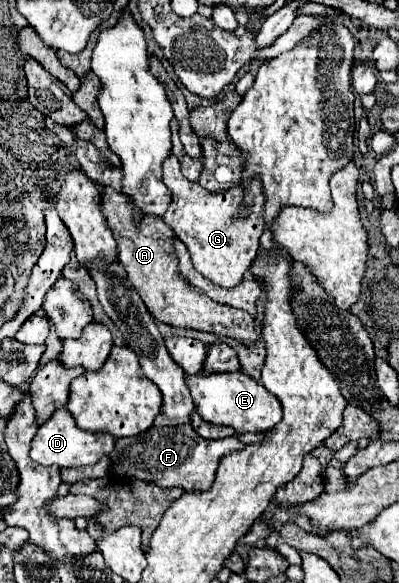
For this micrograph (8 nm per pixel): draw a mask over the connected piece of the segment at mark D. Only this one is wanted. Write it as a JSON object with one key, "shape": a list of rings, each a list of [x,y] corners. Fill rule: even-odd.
{"shape":[[[67,408],[57,410],[45,424],[39,426],[33,442],[31,442],[31,460],[35,460],[37,464],[43,466],[59,466],[59,468],[69,468],[69,466],[89,466],[99,462],[105,454],[109,454],[113,450],[115,438],[109,434],[91,434],[91,432],[83,432],[75,426],[73,416],[69,414]]]}

